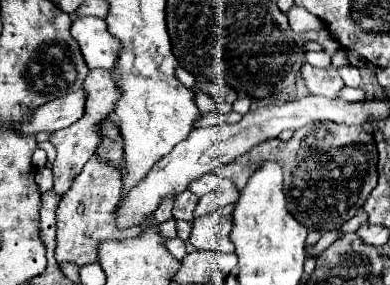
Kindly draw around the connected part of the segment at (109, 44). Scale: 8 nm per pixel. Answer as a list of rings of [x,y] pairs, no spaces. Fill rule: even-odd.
[[[77,17],[71,25],[71,35],[79,43],[81,55],[89,69],[111,69],[119,57],[119,39],[115,39],[103,19]]]

